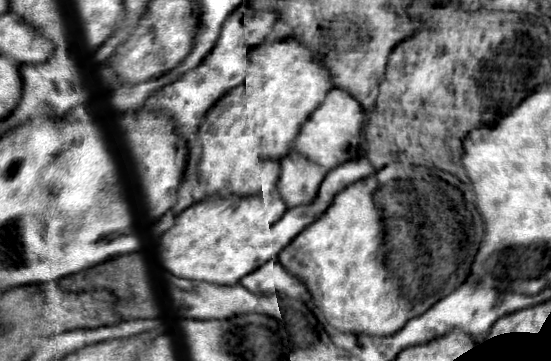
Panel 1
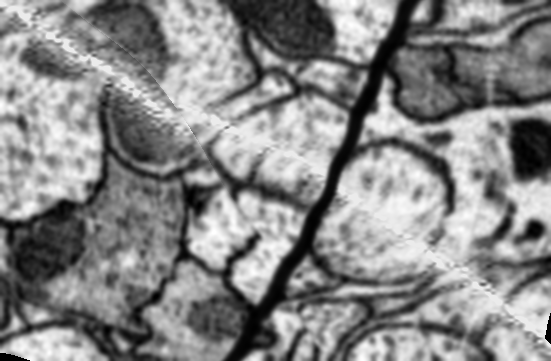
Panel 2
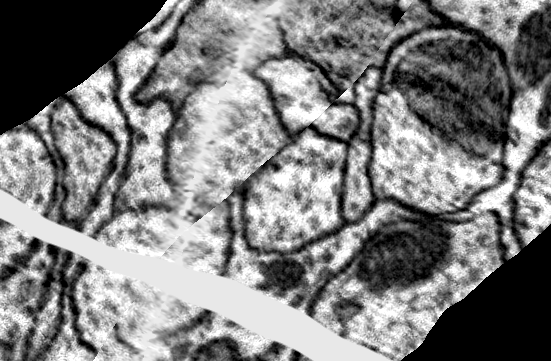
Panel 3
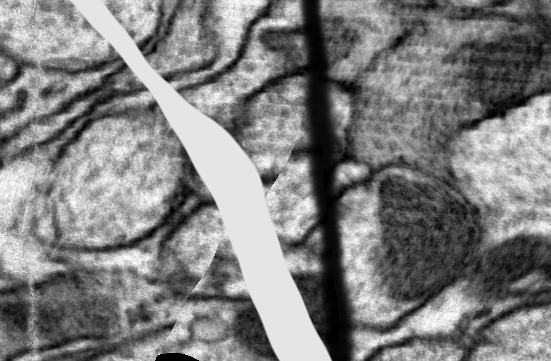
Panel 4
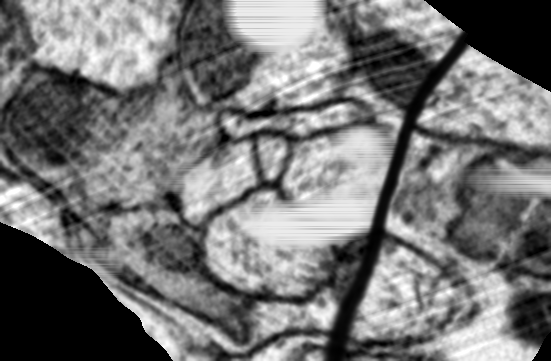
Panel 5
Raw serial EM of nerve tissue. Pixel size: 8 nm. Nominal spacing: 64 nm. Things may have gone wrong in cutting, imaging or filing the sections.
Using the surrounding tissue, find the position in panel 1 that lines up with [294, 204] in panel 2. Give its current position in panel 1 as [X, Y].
[235, 197]

